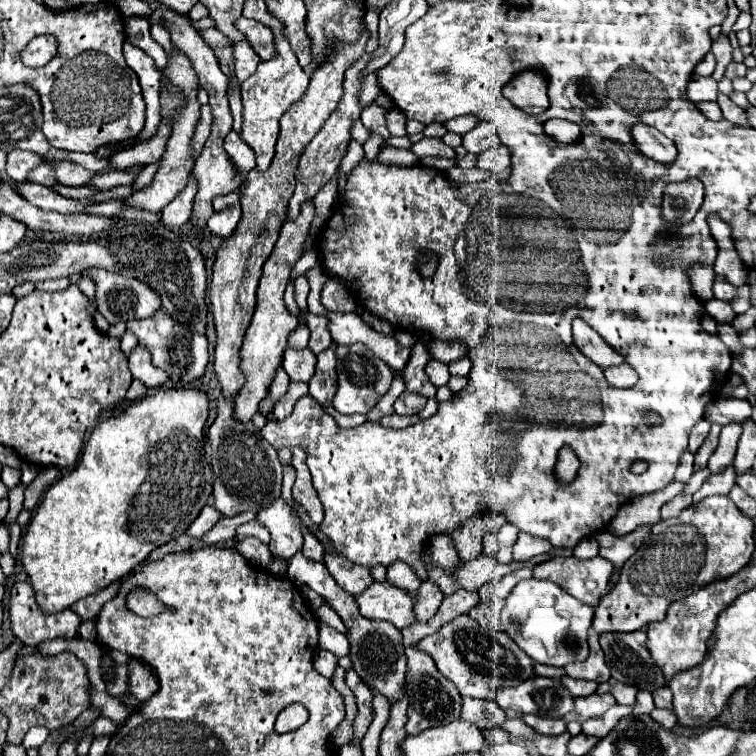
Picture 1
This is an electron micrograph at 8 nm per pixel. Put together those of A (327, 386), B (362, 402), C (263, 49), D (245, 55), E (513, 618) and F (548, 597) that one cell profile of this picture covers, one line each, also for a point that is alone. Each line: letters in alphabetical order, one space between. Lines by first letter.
A
B
C
D
E F

